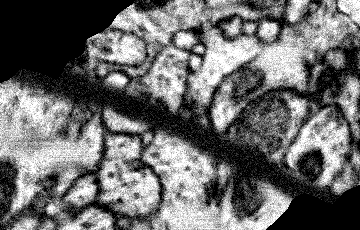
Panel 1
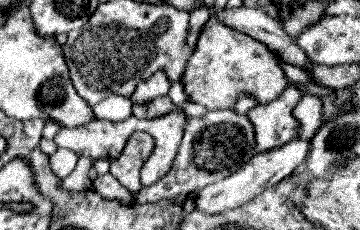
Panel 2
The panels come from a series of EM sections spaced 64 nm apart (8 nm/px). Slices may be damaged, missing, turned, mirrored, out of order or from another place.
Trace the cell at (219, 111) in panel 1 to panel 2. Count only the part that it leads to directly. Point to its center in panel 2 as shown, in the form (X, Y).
(26, 75)

